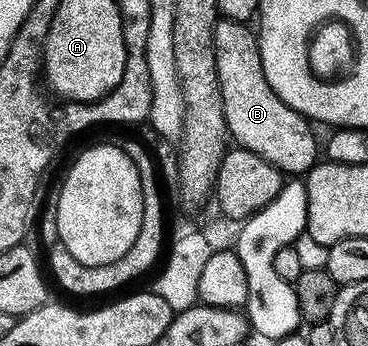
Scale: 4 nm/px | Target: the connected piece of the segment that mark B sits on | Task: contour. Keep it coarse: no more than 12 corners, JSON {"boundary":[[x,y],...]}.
{"boundary":[[248,23],[215,26],[229,135],[283,174],[319,160]]}

